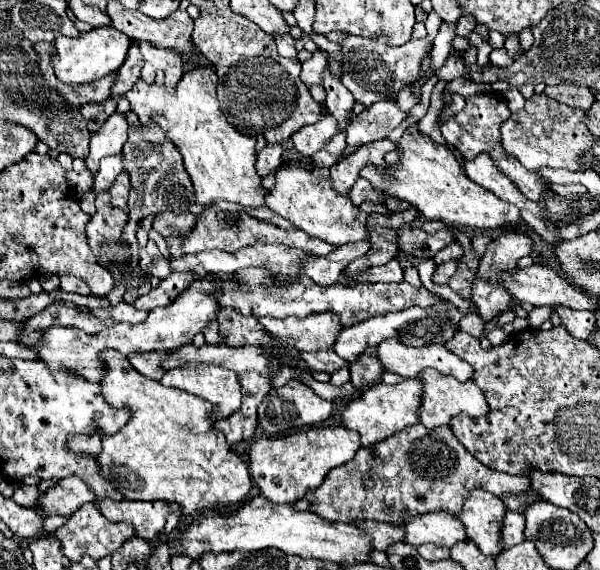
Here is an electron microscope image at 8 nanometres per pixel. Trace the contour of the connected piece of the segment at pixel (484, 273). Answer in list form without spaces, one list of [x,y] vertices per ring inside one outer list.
[[[509,230],[509,232],[503,232],[499,238],[495,238],[487,250],[485,250],[485,256],[479,264],[479,270],[475,274],[475,282],[471,286],[471,300],[473,304],[477,306],[477,314],[483,322],[489,322],[493,320],[495,316],[511,310],[511,304],[513,304],[513,296],[505,290],[505,286],[499,280],[499,274],[503,272],[515,272],[517,268],[517,260],[527,256],[531,252],[531,238],[523,232],[517,232],[517,230]]]

